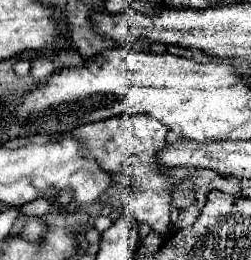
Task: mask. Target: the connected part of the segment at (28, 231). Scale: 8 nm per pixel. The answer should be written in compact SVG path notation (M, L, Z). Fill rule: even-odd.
M23 215L23 219L21 219L23 223L25 223L25 227L23 227L23 237L27 237L29 241L37 241L37 237L41 237L43 235L43 221L41 219L37 219L37 217L25 217Z

